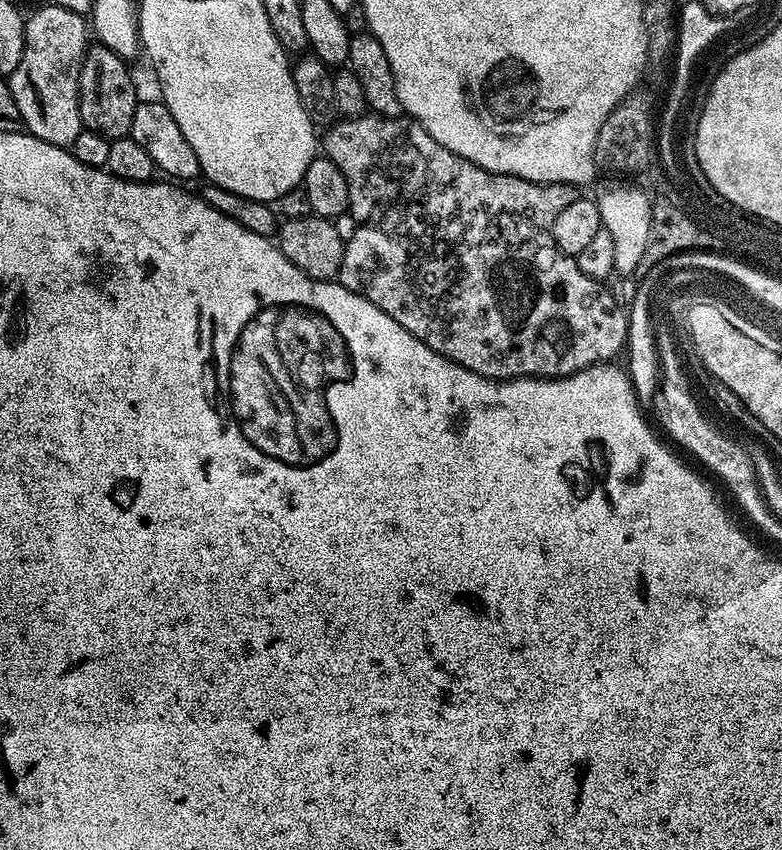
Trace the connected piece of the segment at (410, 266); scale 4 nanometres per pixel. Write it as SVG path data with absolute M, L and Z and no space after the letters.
M365 114L341 119L333 123L322 136L322 152L328 159L342 170L348 187L348 206L350 217L356 223L352 237L347 237L344 245L344 257L338 282L351 292L366 297L374 306L378 306L398 326L410 330L426 346L430 346L446 359L486 376L489 380L514 380L517 378L555 378L569 376L580 372L592 364L612 362L619 352L625 351L628 342L629 313L604 289L601 281L582 274L575 259L568 256L554 242L554 218L570 202L578 199L578 188L574 184L535 184L526 178L507 176L486 170L442 146L421 124L403 115L383 117L375 114Z

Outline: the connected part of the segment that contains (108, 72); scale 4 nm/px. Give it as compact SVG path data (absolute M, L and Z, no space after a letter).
M93 43L84 53L80 67L80 122L87 131L102 134L111 141L131 133L138 97L128 68L124 59L105 44Z

